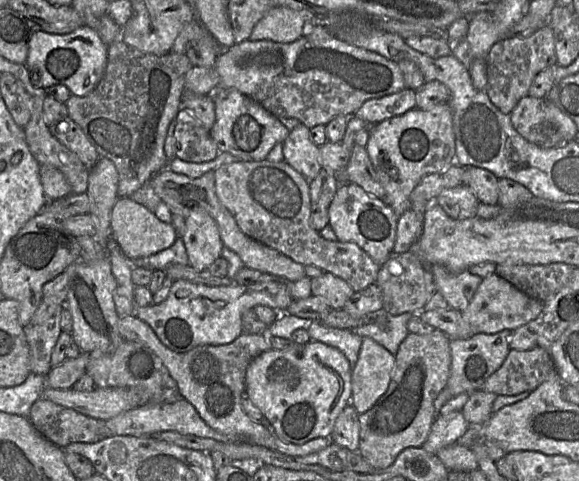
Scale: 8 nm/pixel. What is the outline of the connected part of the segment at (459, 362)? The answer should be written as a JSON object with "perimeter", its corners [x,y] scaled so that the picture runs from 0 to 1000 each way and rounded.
{"perimeter":[[[867,686],[858,692],[824,692],[808,705],[777,705],[777,730],[779,730],[779,763],[777,778],[770,802],[760,815],[760,819],[751,830],[751,848],[760,854],[762,848],[782,825],[796,819],[808,817],[813,819],[824,811],[829,811],[836,794],[846,784],[853,773],[857,773],[869,753],[872,751],[879,730],[879,701],[884,688]]]}

